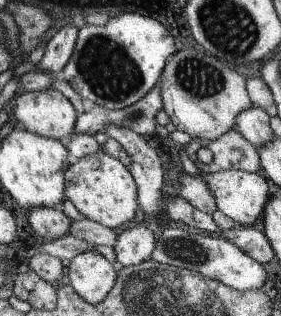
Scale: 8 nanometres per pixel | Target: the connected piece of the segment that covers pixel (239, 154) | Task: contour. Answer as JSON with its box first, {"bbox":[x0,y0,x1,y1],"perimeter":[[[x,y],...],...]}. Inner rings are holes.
{"bbox":[184,129,261,174],"perimeter":[[[236,129],[228,131],[216,141],[194,138],[184,146],[184,151],[204,174],[226,170],[258,174],[261,169],[259,151]],[[201,148],[207,148],[213,153],[212,161],[206,165],[198,162],[197,152]]]}

